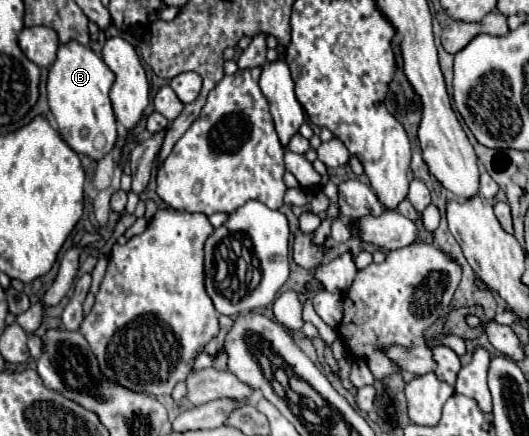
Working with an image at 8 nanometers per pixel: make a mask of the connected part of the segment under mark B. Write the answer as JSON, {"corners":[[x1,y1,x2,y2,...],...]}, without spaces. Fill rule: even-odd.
{"corners":[[78,41,60,43,58,57,48,71,46,81,50,111,54,113,58,129,68,141,68,145,76,153,84,153,94,161,102,159,116,143,116,117,112,115,112,105,108,99,112,83,112,71,90,47,80,45],[98,137,104,139,104,145]]}

